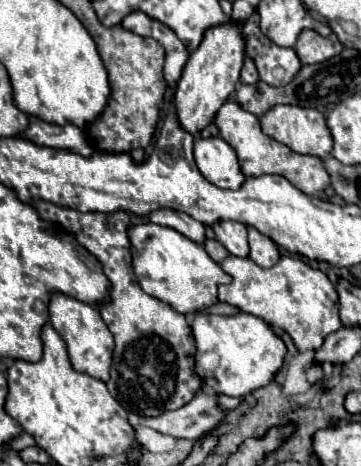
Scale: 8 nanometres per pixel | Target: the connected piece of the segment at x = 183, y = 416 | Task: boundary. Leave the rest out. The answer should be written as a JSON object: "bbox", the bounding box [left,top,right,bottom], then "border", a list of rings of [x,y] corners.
{"bbox":[142,392,226,440],"border":[[[200,392],[194,400],[174,412],[164,412],[156,418],[142,418],[142,422],[158,432],[172,434],[174,438],[200,440],[224,422],[226,410],[218,404],[218,394]]]}

